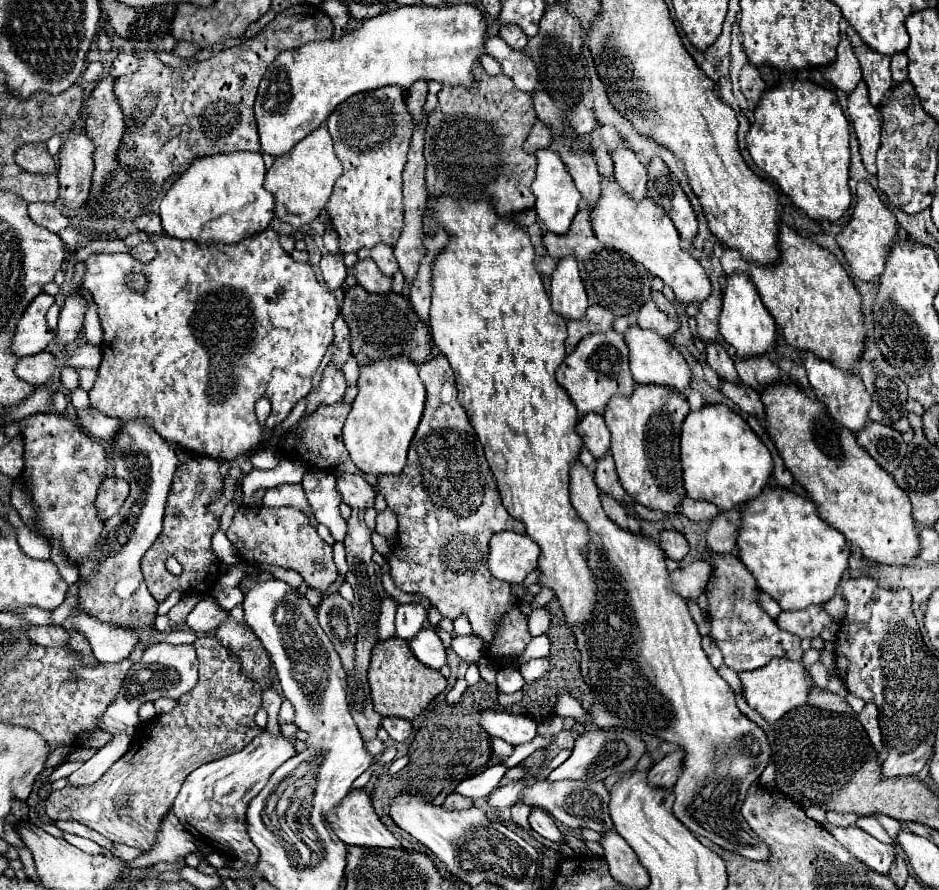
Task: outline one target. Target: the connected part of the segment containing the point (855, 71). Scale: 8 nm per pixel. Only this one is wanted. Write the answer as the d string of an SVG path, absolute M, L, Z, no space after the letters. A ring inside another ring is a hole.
M845 35L841 37L841 43L837 47L837 59L825 67L823 75L827 81L831 81L837 89L841 89L845 93L851 93L855 89L855 85L861 81L859 61Z

